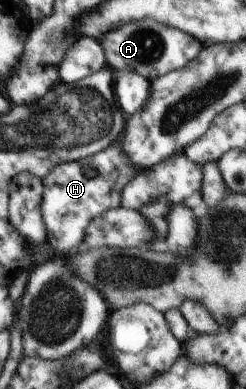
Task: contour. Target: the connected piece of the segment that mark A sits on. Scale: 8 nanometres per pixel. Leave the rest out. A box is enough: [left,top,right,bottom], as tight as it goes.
[99,18,201,81]

